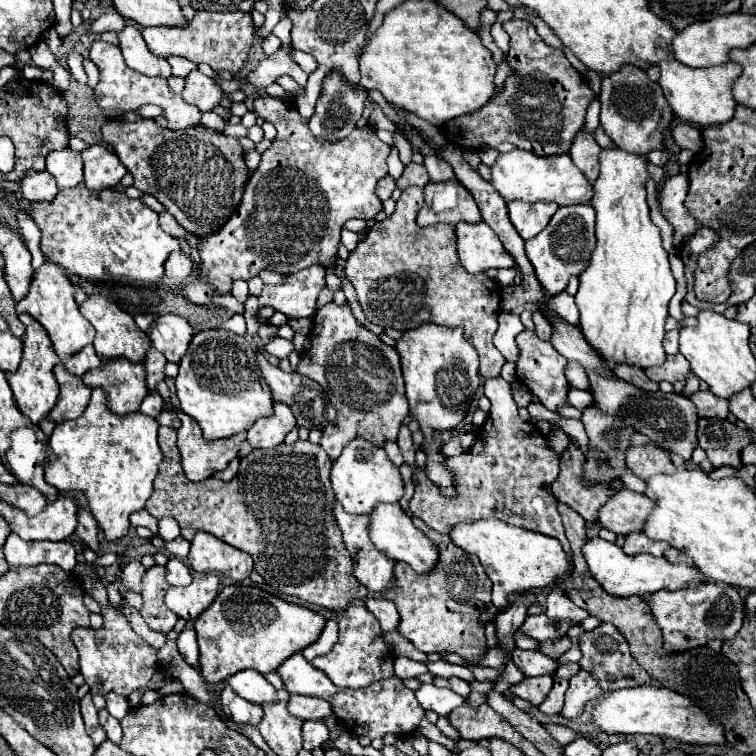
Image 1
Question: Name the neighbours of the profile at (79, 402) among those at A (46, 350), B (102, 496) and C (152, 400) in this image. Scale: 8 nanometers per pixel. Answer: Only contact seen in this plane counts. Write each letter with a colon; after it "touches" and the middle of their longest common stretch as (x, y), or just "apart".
A: touches (58, 385)
B: touches (82, 412)
C: apart

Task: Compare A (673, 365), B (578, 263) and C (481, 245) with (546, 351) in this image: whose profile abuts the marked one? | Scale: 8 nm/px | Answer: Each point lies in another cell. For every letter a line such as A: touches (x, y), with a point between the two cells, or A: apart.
A: apart
B: apart
C: apart

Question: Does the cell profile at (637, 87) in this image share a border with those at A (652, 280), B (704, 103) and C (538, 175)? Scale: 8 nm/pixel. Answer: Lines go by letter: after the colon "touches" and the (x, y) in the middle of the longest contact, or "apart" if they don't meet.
A: touches (629, 151)
B: touches (666, 99)
C: apart

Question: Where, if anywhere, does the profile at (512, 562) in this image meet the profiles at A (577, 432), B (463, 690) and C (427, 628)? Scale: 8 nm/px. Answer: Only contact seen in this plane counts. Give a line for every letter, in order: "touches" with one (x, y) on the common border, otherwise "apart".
A: apart
B: apart
C: touches (480, 563)

